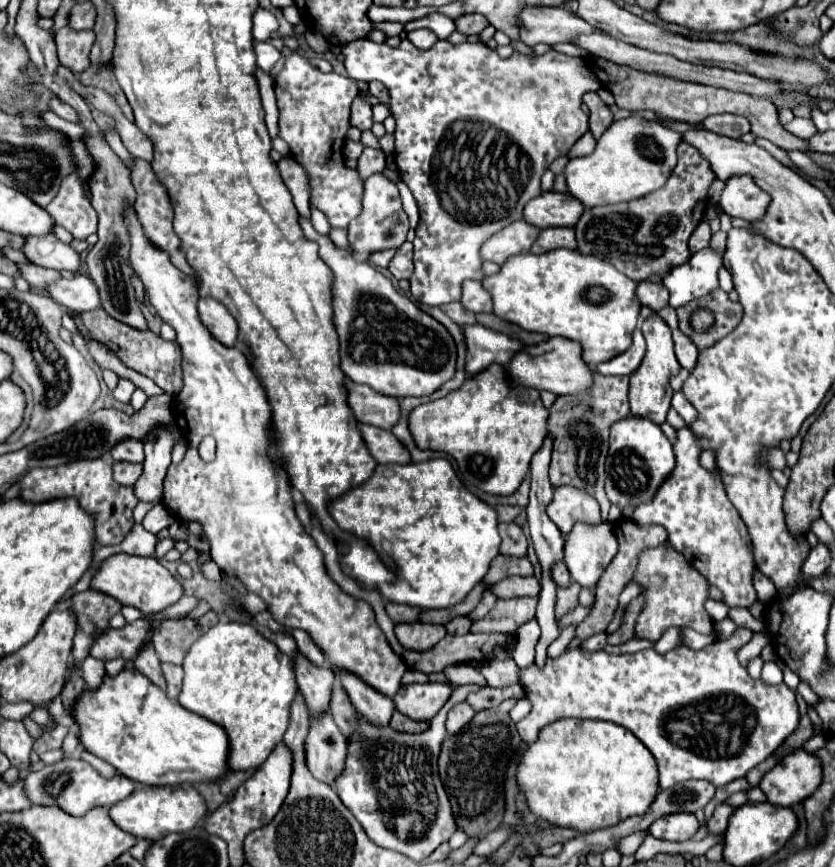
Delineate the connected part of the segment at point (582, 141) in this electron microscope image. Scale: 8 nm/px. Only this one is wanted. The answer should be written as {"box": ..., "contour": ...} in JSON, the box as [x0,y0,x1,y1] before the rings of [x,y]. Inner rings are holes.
{"box":[567,132,595,158],"contour":[[[587,132],[585,136],[581,136],[581,138],[573,144],[573,148],[567,152],[567,158],[587,156],[587,154],[591,154],[591,152],[593,152],[593,148],[595,148],[595,138],[591,136],[591,132]]]}

